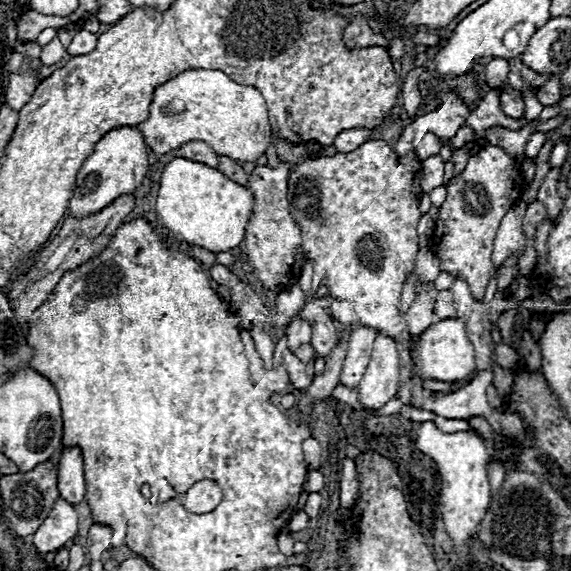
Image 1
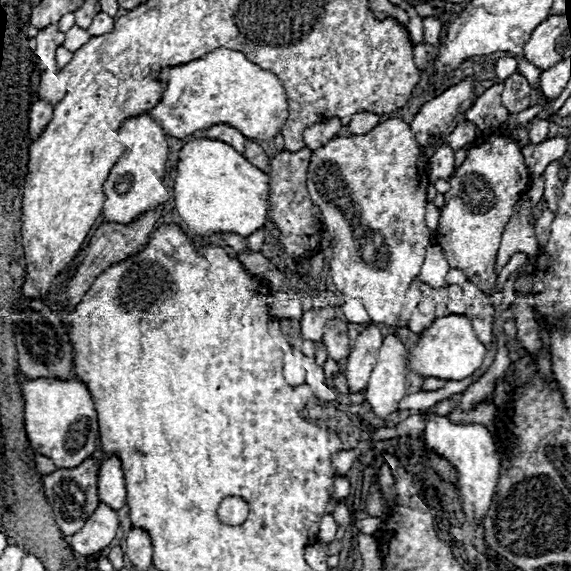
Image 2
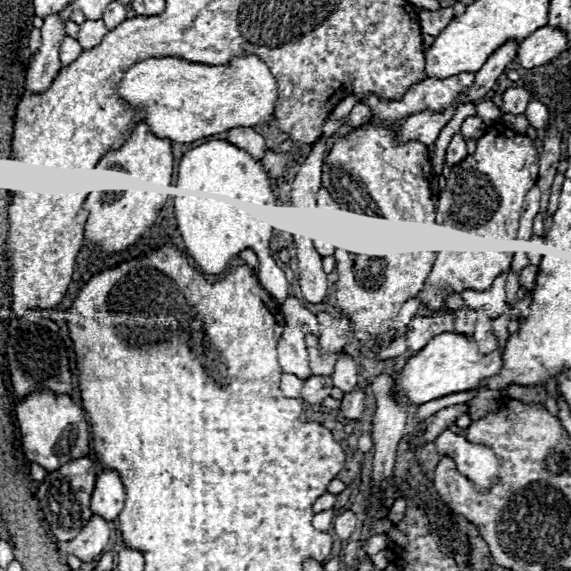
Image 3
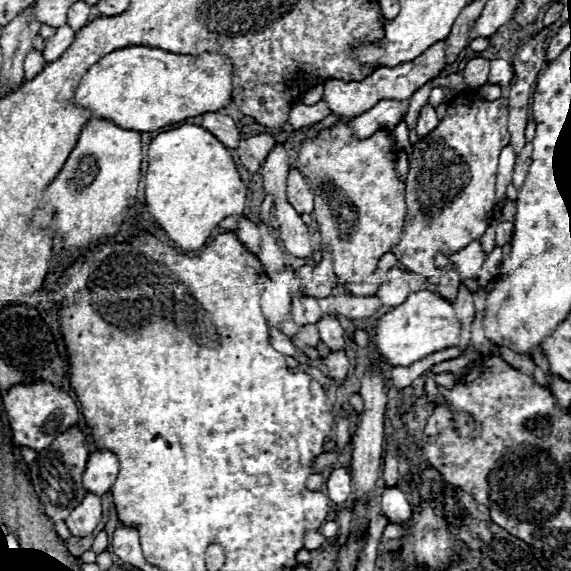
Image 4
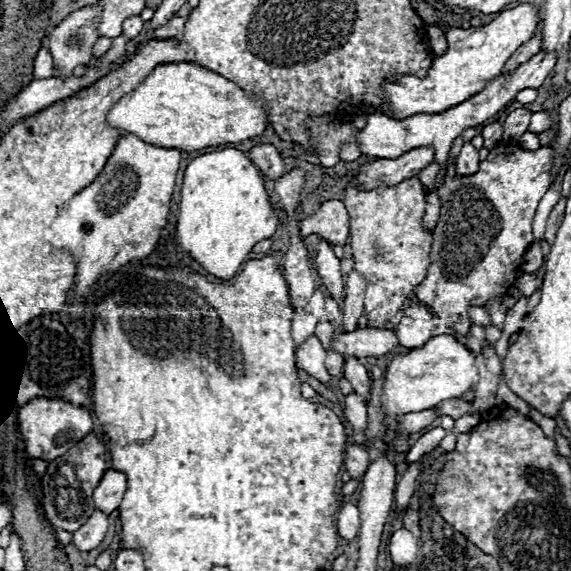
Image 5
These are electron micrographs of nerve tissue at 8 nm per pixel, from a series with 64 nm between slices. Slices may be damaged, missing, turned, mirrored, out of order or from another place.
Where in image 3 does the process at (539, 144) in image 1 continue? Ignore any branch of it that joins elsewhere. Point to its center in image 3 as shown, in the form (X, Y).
(537, 113)

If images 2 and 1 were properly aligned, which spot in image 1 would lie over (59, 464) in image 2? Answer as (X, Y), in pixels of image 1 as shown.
(20, 464)

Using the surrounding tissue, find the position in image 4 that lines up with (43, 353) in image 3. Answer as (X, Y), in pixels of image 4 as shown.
(26, 337)

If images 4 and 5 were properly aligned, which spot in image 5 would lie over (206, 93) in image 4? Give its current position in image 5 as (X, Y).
(249, 119)

